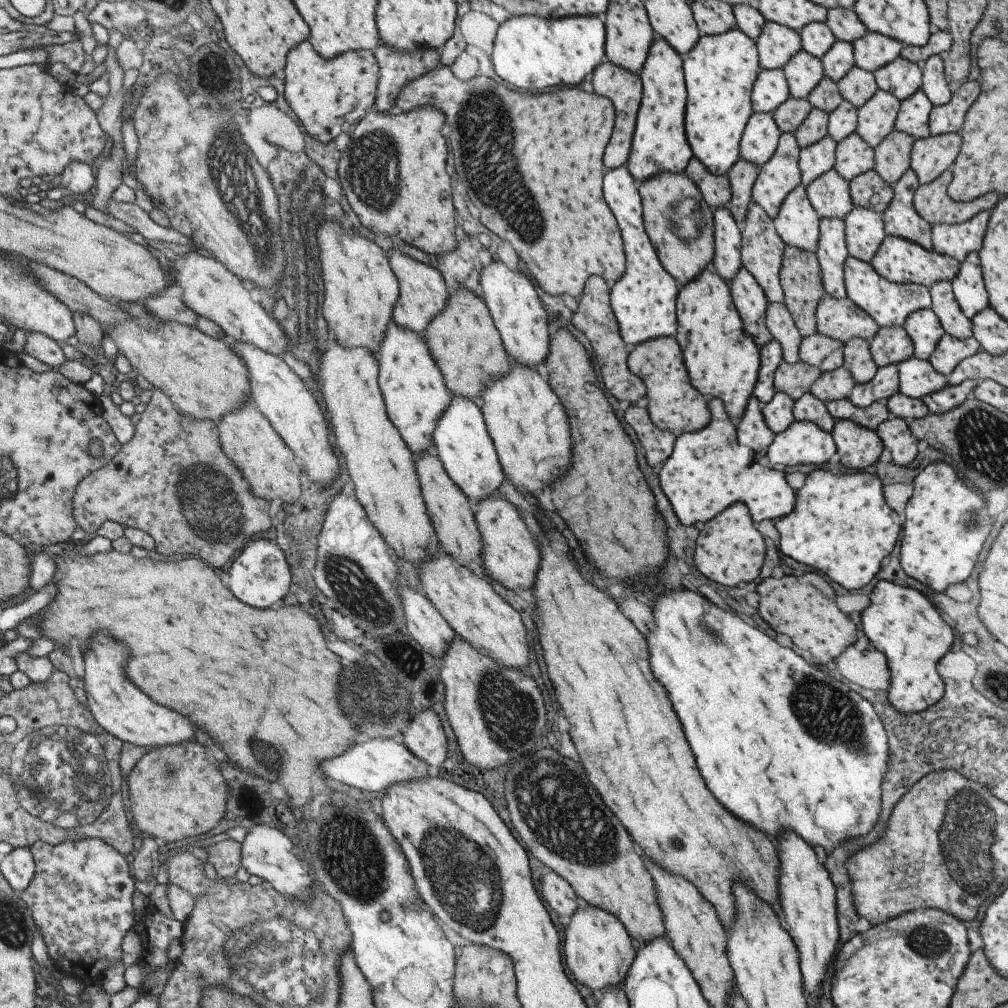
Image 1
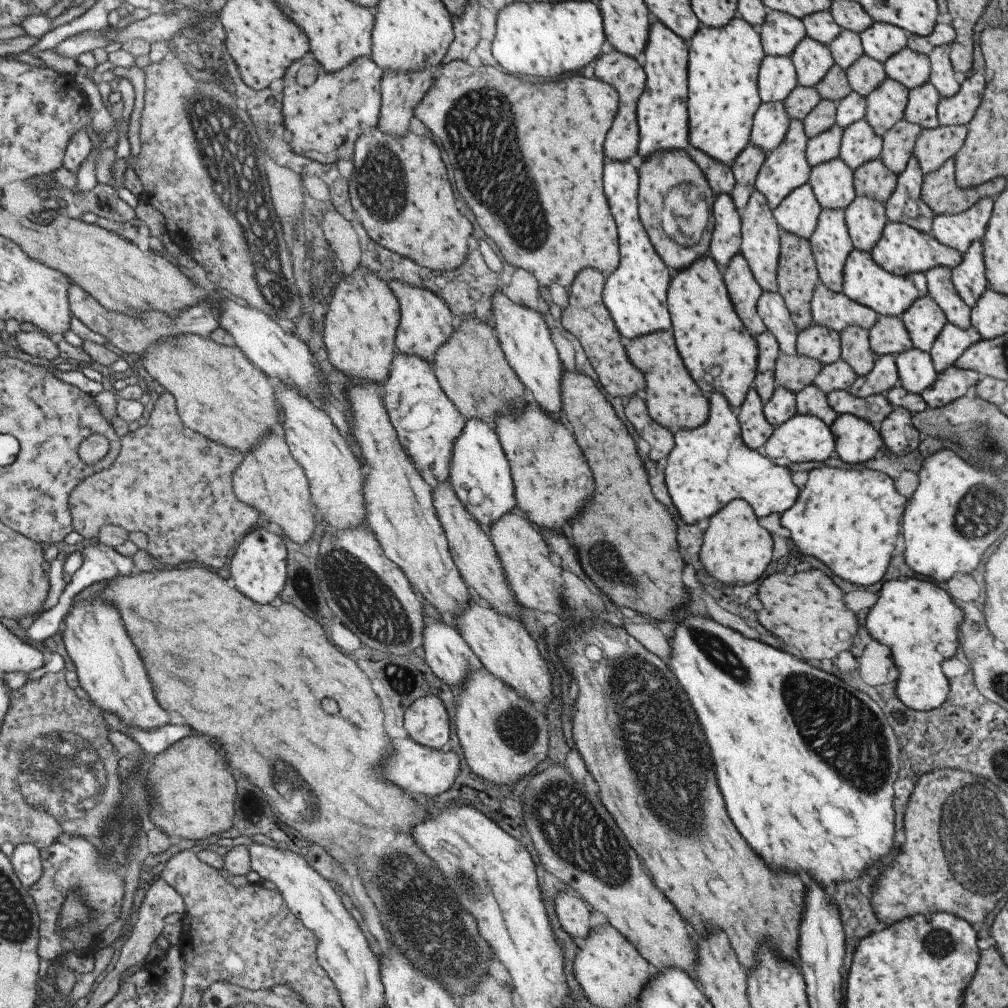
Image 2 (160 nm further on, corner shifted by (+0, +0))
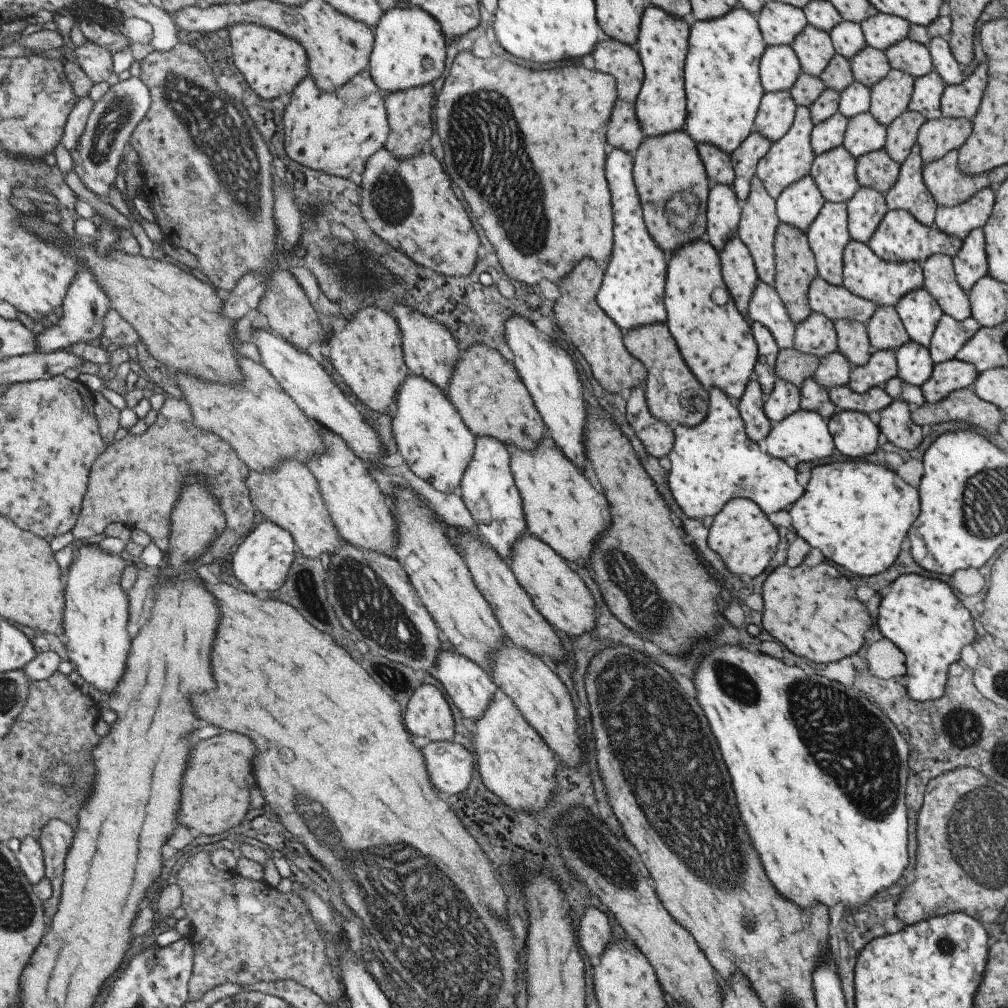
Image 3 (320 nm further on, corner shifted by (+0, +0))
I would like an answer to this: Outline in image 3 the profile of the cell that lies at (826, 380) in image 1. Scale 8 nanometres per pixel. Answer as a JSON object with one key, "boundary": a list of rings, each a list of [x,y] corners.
{"boundary":[[[837,350],[820,358],[812,379],[823,388],[847,385],[852,369],[850,362]]]}

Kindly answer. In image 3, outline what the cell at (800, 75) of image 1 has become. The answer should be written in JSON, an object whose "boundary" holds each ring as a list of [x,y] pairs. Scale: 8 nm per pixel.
{"boundary":[[[809,23],[795,35],[790,47],[798,58],[800,70],[818,77],[835,54],[828,33]]]}

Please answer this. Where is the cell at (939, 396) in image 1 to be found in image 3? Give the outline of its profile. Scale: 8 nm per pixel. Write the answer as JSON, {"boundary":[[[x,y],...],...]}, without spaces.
{"boundary":[[[955,358],[935,363],[930,377],[920,386],[924,402],[935,404],[954,390],[971,388],[978,373],[972,364]]]}

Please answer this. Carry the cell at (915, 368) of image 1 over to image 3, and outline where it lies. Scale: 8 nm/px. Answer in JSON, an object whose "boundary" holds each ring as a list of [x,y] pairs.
{"boundary":[[[907,341],[895,350],[896,375],[904,382],[920,387],[930,377],[933,362],[929,356],[928,348]]]}

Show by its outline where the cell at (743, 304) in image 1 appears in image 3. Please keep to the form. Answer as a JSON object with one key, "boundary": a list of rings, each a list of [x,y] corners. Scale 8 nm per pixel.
{"boundary":[[[737,236],[726,240],[718,255],[720,258],[720,273],[726,286],[727,294],[734,300],[734,305],[737,307],[737,310],[746,318],[748,323],[751,323],[751,320],[747,317],[746,308],[755,283],[758,281],[753,259],[747,247]]]}

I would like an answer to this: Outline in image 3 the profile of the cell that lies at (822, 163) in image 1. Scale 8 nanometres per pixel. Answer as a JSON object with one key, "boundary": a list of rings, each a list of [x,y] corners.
{"boundary":[[[837,111],[823,122],[812,125],[810,145],[815,155],[842,144],[848,120]]]}

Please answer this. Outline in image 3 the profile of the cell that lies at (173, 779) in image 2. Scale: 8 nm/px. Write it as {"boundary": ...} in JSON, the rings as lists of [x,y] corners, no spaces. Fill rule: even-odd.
{"boundary":[[[223,732],[223,736],[219,734],[215,738],[197,742],[187,762],[187,776],[183,776],[183,808],[179,808],[179,824],[207,836],[217,836],[228,828],[236,827],[249,808],[253,756],[255,746],[243,734]],[[235,764],[239,766],[235,768]],[[226,768],[233,772],[223,772]]]}

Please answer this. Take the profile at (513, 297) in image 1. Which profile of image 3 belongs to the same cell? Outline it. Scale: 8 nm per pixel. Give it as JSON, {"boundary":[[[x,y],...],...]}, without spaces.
{"boundary":[[[509,317],[504,322],[504,340],[512,352],[511,364],[532,398],[535,410],[544,424],[546,436],[563,452],[563,456],[567,456],[567,460],[571,460],[571,464],[583,468],[587,403],[583,399],[581,381],[570,354],[521,317]]]}

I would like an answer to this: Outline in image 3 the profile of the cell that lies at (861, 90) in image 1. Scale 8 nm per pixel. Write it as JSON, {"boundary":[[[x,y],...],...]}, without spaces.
{"boundary":[[[867,44],[848,61],[854,80],[867,88],[881,80],[890,69],[884,51]]]}

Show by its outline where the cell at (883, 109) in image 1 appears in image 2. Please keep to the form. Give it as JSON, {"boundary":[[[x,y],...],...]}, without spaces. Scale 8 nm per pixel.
{"boundary":[[[886,76],[879,86],[864,97],[864,119],[877,136],[882,137],[893,124],[903,118],[908,92],[900,82]]]}

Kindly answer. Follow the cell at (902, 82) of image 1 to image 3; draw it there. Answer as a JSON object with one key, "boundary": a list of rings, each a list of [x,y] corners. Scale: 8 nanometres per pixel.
{"boundary":[[[905,37],[898,43],[892,44],[884,50],[884,53],[891,69],[906,72],[913,78],[933,70],[928,47],[917,44],[910,38]]]}

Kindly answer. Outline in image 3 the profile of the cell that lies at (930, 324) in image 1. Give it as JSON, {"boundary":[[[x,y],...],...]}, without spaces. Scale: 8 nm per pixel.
{"boundary":[[[923,287],[916,288],[906,292],[894,309],[910,340],[928,348],[933,329],[942,315],[931,295]]]}

